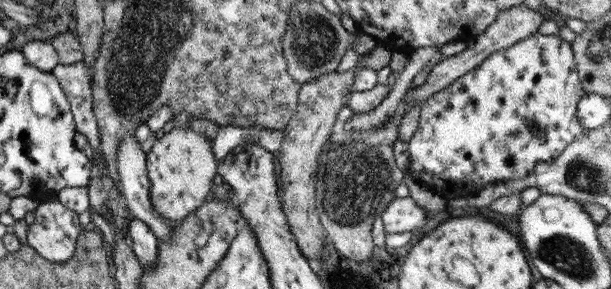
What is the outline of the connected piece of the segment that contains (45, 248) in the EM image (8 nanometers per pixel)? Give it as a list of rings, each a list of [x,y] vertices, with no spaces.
[[[47,199],[37,204],[33,215],[32,224],[27,225],[26,244],[46,261],[68,260],[77,236],[84,230],[78,223],[78,213],[64,208],[55,199]]]

